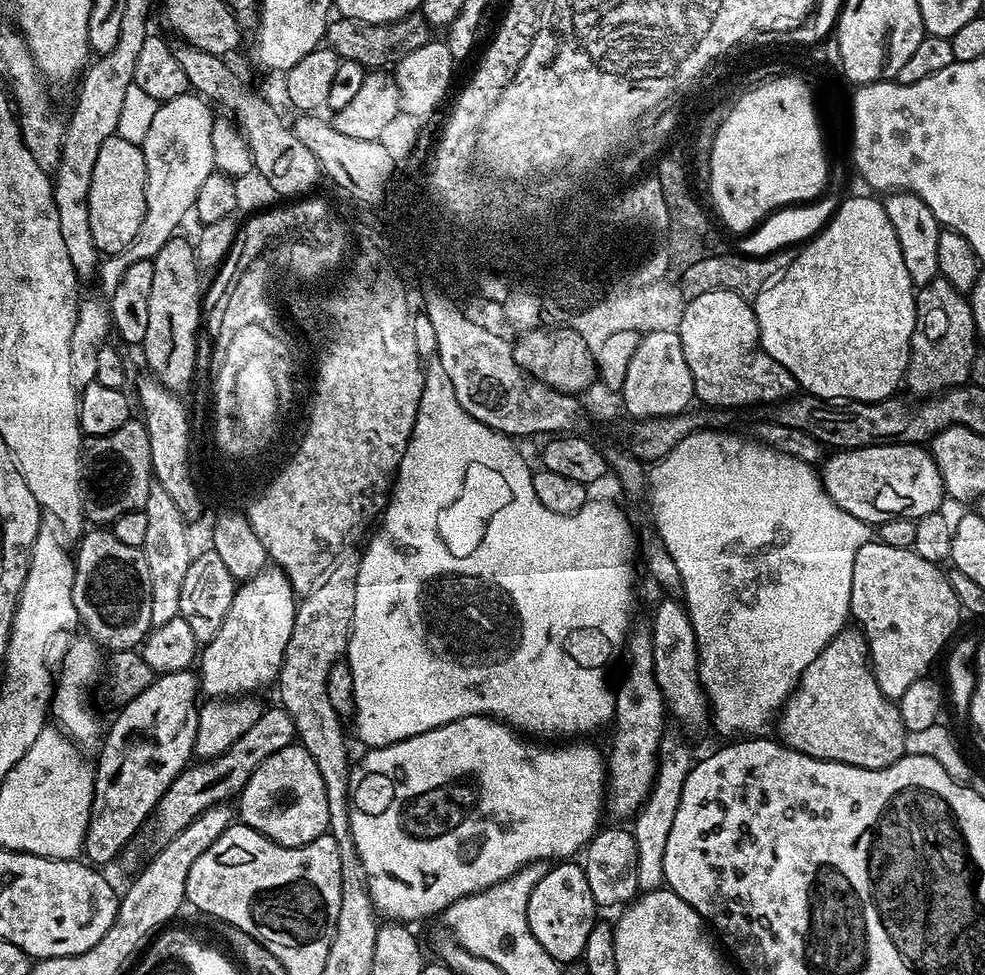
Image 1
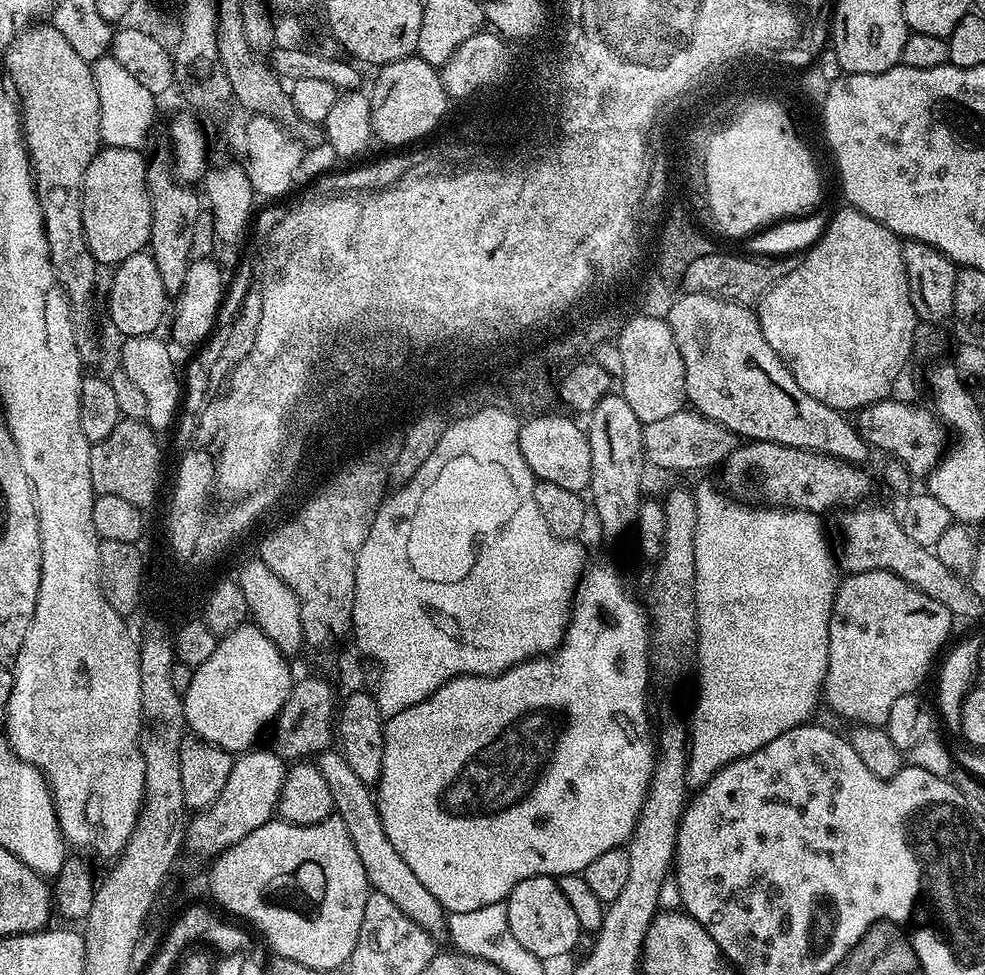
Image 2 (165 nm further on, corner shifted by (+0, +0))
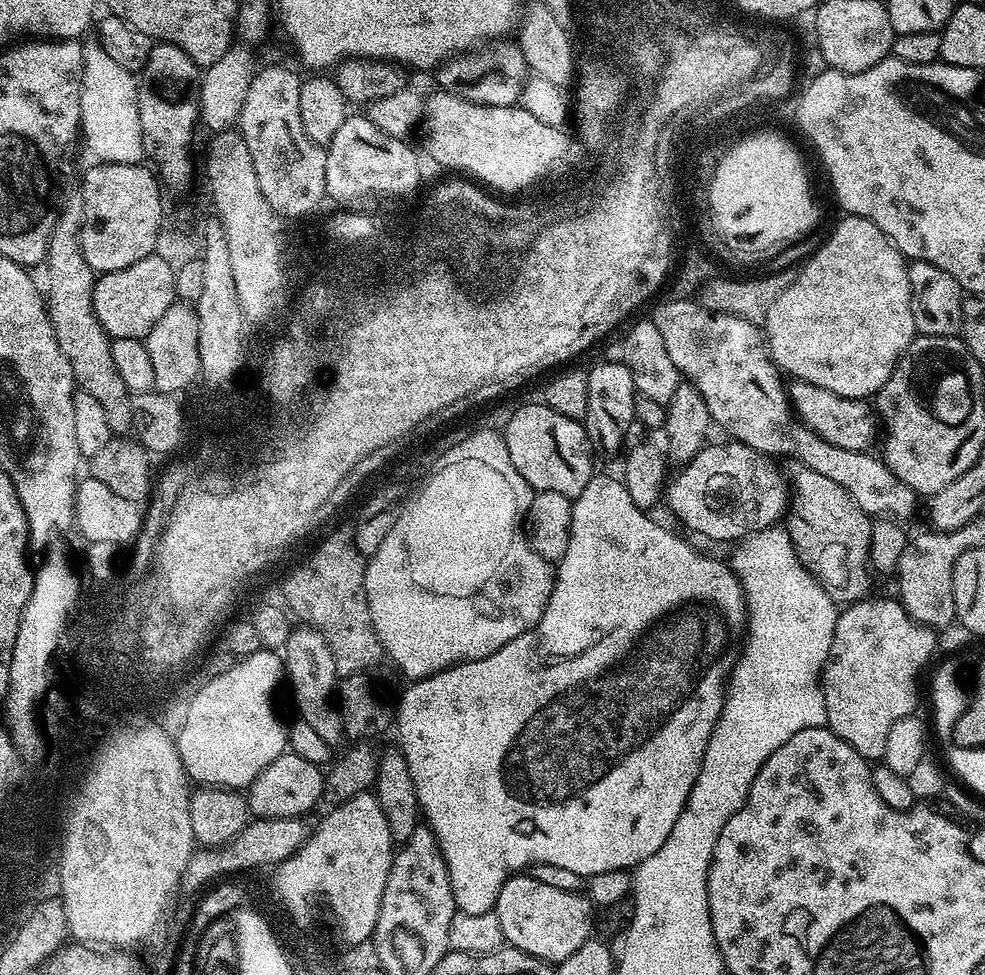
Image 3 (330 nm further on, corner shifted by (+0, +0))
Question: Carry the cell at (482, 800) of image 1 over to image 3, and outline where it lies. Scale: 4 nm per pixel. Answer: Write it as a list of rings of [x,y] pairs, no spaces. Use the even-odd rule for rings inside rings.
[[[600,474],[592,475],[590,482],[586,482],[586,490],[582,490],[582,494],[578,494],[573,499],[570,546],[566,546],[566,554],[558,561],[552,582],[550,602],[546,602],[546,610],[539,622],[530,630],[526,630],[526,634],[506,642],[506,646],[502,646],[502,650],[498,650],[486,658],[467,660],[465,664],[456,664],[452,668],[435,672],[433,676],[411,681],[407,685],[409,688],[400,696],[400,705],[398,703],[395,705],[394,732],[400,735],[398,747],[404,754],[406,766],[410,766],[410,778],[414,778],[414,790],[418,794],[423,819],[436,835],[436,843],[440,845],[440,852],[446,862],[446,870],[450,874],[454,902],[459,911],[468,914],[486,914],[493,911],[504,883],[512,876],[531,869],[533,864],[563,866],[566,870],[574,870],[574,874],[585,878],[594,874],[602,874],[602,870],[635,869],[636,865],[641,864],[646,858],[650,858],[650,854],[654,854],[658,850],[658,846],[662,846],[662,842],[666,842],[666,838],[670,838],[670,830],[674,830],[674,822],[678,822],[678,814],[682,814],[682,810],[690,798],[690,790],[694,790],[694,782],[698,778],[698,770],[702,766],[706,746],[710,742],[710,734],[722,714],[726,681],[731,677],[732,670],[735,668],[737,660],[740,659],[742,641],[745,639],[748,623],[748,605],[744,602],[744,591],[740,585],[740,579],[736,577],[736,573],[725,561],[723,564],[722,561],[715,560],[714,557],[707,556],[704,552],[695,552],[678,533],[663,528],[658,521],[651,520],[648,516],[651,515],[645,509],[634,506],[623,479],[616,477],[615,480],[612,476],[600,476]]]

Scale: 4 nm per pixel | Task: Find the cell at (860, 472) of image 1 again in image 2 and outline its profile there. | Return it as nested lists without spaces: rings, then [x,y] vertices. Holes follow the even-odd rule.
[[[765,440],[741,443],[722,465],[723,487],[735,499],[759,502],[774,508],[801,508],[817,514],[824,514],[827,508],[840,510],[867,501],[864,499],[872,488],[872,480],[864,470],[863,467],[847,464],[845,460],[821,452],[782,446]]]

